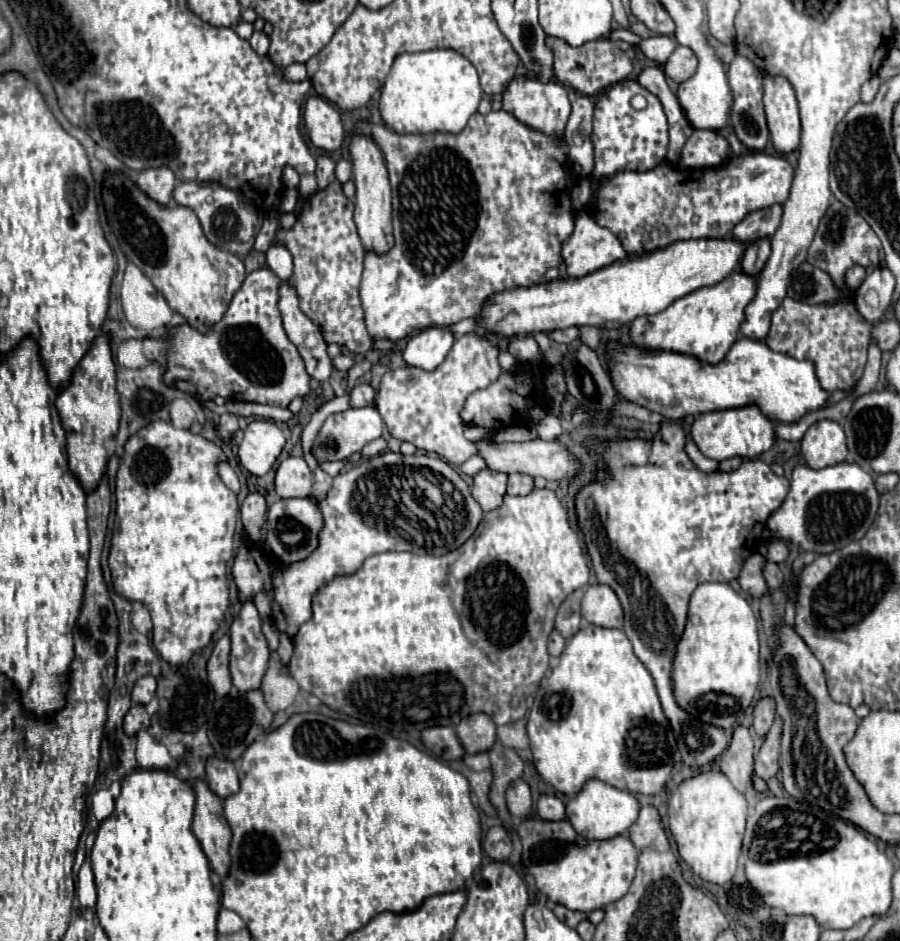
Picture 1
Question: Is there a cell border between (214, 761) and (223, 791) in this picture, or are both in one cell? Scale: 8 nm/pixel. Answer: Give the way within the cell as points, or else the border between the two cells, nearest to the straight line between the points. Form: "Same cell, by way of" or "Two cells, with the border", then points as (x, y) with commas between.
Same cell, by way of (212, 771), (221, 786)

